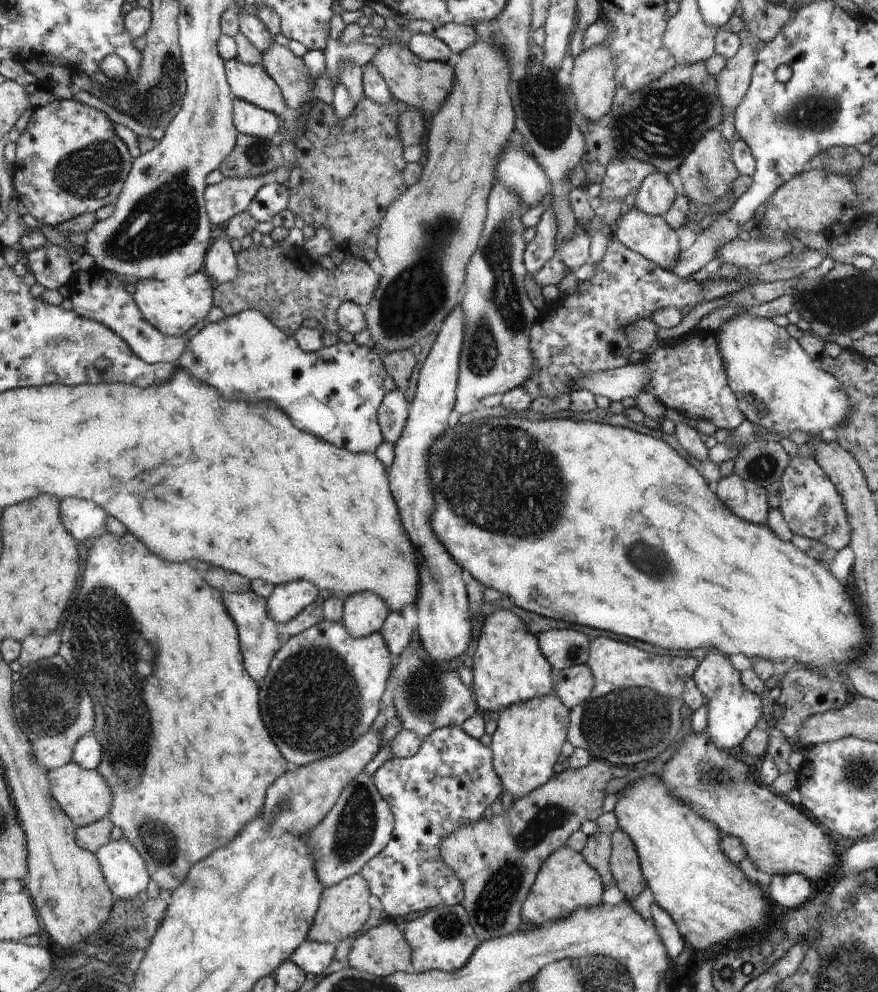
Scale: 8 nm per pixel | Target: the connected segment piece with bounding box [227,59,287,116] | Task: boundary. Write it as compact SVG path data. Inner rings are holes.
M234 59L227 61L227 72L234 94L240 100L278 113L279 116L286 110L287 104L280 87L261 64L251 65Z

